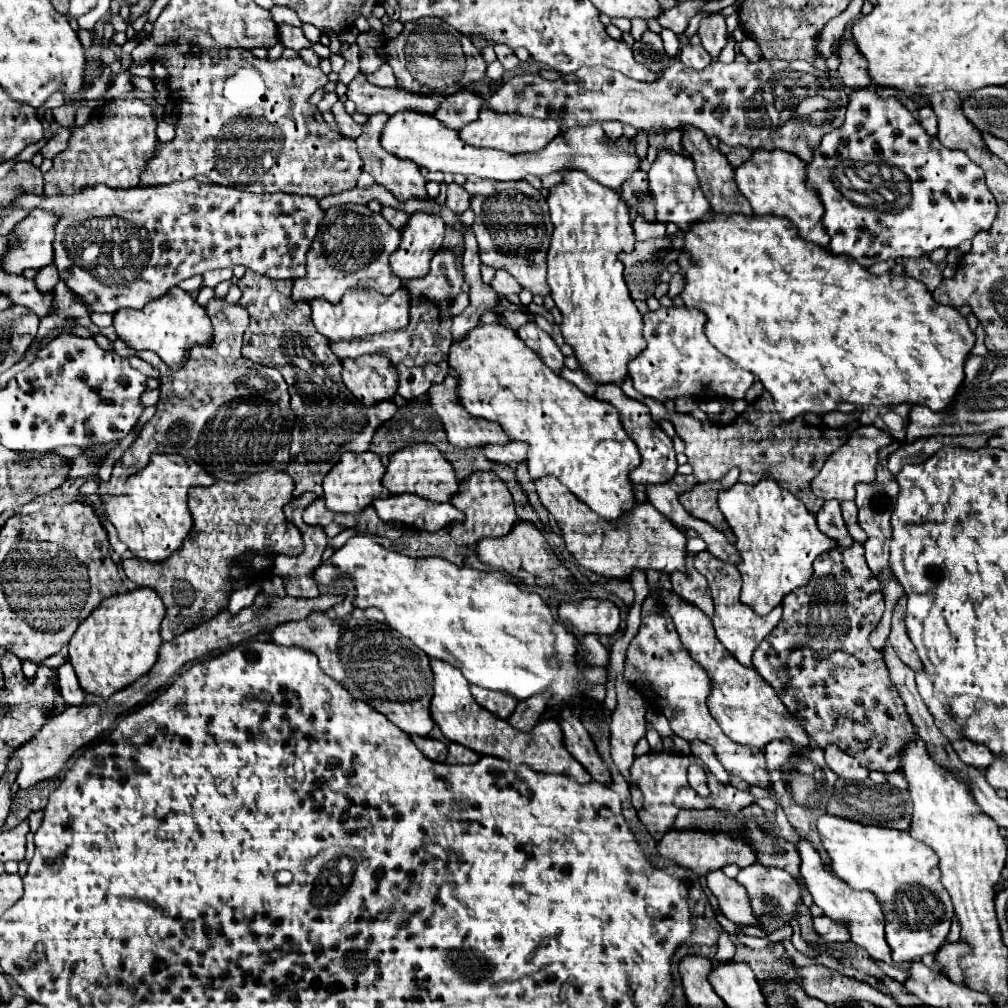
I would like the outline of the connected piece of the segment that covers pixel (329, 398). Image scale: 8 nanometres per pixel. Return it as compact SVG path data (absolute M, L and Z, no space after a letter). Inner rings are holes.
M246 269L246 275L238 279L236 285L242 291L240 301L250 313L242 355L282 373L290 385L290 407L294 415L300 417L292 429L292 461L286 467L296 485L294 495L314 491L322 497L322 479L330 467L344 451L368 451L376 427L396 413L396 405L382 401L374 403L374 407L366 407L350 395L340 377L342 361L330 351L330 341L314 329L310 305L290 299L290 279L266 279L266 275Z

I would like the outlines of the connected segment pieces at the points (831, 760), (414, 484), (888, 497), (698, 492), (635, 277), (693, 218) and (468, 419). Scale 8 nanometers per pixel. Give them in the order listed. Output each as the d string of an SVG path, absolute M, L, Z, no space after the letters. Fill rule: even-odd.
M830 745L830 747L824 749L824 753L826 753L828 767L836 775L840 775L840 777L844 777L848 781L866 781L868 779L868 769L862 767L854 757L846 755L840 747Z
M412 443L392 453L382 485L392 495L414 493L430 501L448 501L458 491L458 479L454 475L454 467L448 459L444 459L444 455L438 451L434 443Z
M892 441L890 447L884 447L882 451L878 451L878 465L876 465L876 483L858 483L856 487L856 507L858 507L858 525L866 531L868 539L864 543L866 547L866 563L870 567L870 571L874 571L874 575L880 579L880 573L884 569L890 569L890 515L896 503L896 495L898 495L898 483L896 479L890 475L890 471L884 467L886 465L886 457L890 451L898 449L900 441Z
M732 469L722 479L708 481L708 483L696 483L692 487L692 491L686 491L680 495L680 503L684 505L684 509L690 515L694 515L696 519L702 519L702 521L714 525L716 529L720 529L730 543L736 543L736 539L734 539L734 533L730 531L730 525L726 523L724 515L718 509L716 495L718 495L718 491L732 487L738 481L738 473L740 473L738 469Z
M650 239L636 243L634 251L620 255L620 261L624 263L624 279L632 299L644 301L654 295L654 289L662 273L658 251L666 247L670 247L668 239Z
M660 149L648 171L648 185L650 185L652 201L656 207L656 219L660 223L662 221L676 223L680 229L686 229L710 211L710 203L702 195L702 189L694 171L694 163L686 155L678 155L670 149Z
M449 374L445 377L444 381L440 384L433 384L429 391L429 404L440 417L442 421L442 427L444 427L444 433L448 437L448 441L456 447L482 447L486 443L496 443L496 445L504 445L508 443L508 435L502 431L502 427L498 423L492 423L492 421L486 421L486 419L478 419L478 417L472 417L468 415L468 411L459 403L457 392L457 379Z

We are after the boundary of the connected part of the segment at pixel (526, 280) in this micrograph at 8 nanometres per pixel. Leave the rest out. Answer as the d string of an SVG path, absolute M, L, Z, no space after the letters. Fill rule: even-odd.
M468 179L464 189L470 193L472 211L476 213L472 229L478 239L480 261L508 271L524 289L534 295L546 295L546 251L552 235L552 221L544 195L526 181L486 181Z

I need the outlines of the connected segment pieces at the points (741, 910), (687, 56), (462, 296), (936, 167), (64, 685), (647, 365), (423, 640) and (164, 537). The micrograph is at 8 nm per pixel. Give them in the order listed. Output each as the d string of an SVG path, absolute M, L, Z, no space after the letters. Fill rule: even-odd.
M712 871L706 875L708 889L716 895L720 911L734 923L752 925L756 917L752 915L746 889L742 889L734 879L726 877L722 871Z
M686 43L686 45L680 49L678 59L680 59L684 65L692 67L692 69L704 69L704 67L712 61L710 55L706 55L706 49L704 49L702 45L690 45L690 43Z
M466 292L459 293L450 308L450 315L452 315L452 317L456 317L456 315L459 315L468 305L469 305L468 293Z
M868 87L850 93L842 127L826 133L820 145L814 147L812 161L806 163L806 185L820 195L824 205L822 223L830 235L828 249L834 255L856 259L862 267L906 257L916 259L938 247L954 249L962 241L972 239L978 231L990 229L998 211L984 183L982 167L966 159L964 151L942 147L896 97L882 99L876 89ZM844 159L866 159L866 163L884 161L898 167L912 183L910 205L898 213L882 213L848 201L838 191L832 177L834 167Z
M64 663L58 667L58 679L60 679L60 695L64 697L66 705L80 705L84 701L86 693L82 691L70 663Z
M660 307L658 311L648 311L644 315L644 339L646 339L646 349L634 357L628 363L628 375L634 381L634 389L640 391L646 397L652 397L660 403L674 401L678 397L698 397L704 391L712 391L716 395L724 395L728 399L742 399L744 393L756 380L754 375L746 369L734 365L732 359L722 355L706 337L704 333L704 323L706 315L698 309L686 309L686 307Z
M358 533L356 537L348 539L348 543L346 543L344 547L336 549L328 561L320 563L320 565L314 569L314 581L316 581L318 585L334 585L334 583L336 583L338 579L342 579L342 577L350 577L352 583L354 583L354 587L356 587L354 607L358 607L358 609L378 607L380 611L384 611L386 623L388 623L392 629L396 629L398 633L402 633L404 637L408 637L408 639L410 639L414 645L418 645L428 657L440 659L440 661L446 661L446 663L458 667L458 669L464 673L464 677L468 679L468 683L472 683L472 685L486 687L486 689L494 689L494 691L504 691L504 693L514 695L514 697L520 699L520 701L522 701L522 699L528 699L528 697L532 697L532 695L536 695L536 693L542 693L542 691L550 689L550 691L552 691L552 697L550 697L548 707L546 707L546 717L548 717L548 719L556 719L556 717L558 717L560 705L572 705L572 699L574 699L576 695L584 697L584 693L582 693L582 677L580 677L578 665L576 665L576 651L578 651L578 641L576 641L576 637L574 637L572 633L566 631L566 627L564 627L562 621L556 621L556 619L552 617L548 605L542 601L542 597L540 597L538 593L528 593L528 591L518 589L512 581L506 579L506 575L504 575L502 571L488 571L488 573L486 573L486 571L476 571L476 569L470 569L470 567L458 567L458 565L454 565L454 563L450 563L450 561L446 561L446 559L438 559L438 557L432 557L432 559L406 557L406 555L402 555L402 553L396 553L396 551L390 551L390 549L378 545L370 535ZM574 679L578 681L578 689L562 689L562 687L572 685Z
M152 455L150 463L126 479L124 495L102 495L102 507L118 529L118 537L134 557L146 561L164 561L182 547L184 537L192 529L192 517L186 505L186 493L194 485L212 485L214 477L198 463L182 455Z

